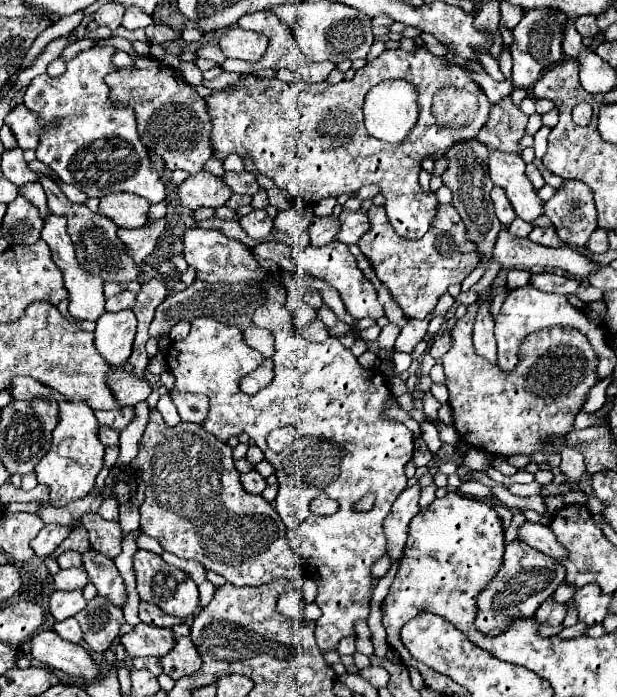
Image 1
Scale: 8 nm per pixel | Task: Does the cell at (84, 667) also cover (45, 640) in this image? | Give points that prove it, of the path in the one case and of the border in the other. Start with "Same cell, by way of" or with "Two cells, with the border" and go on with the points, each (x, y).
Same cell, by way of (67, 653)

